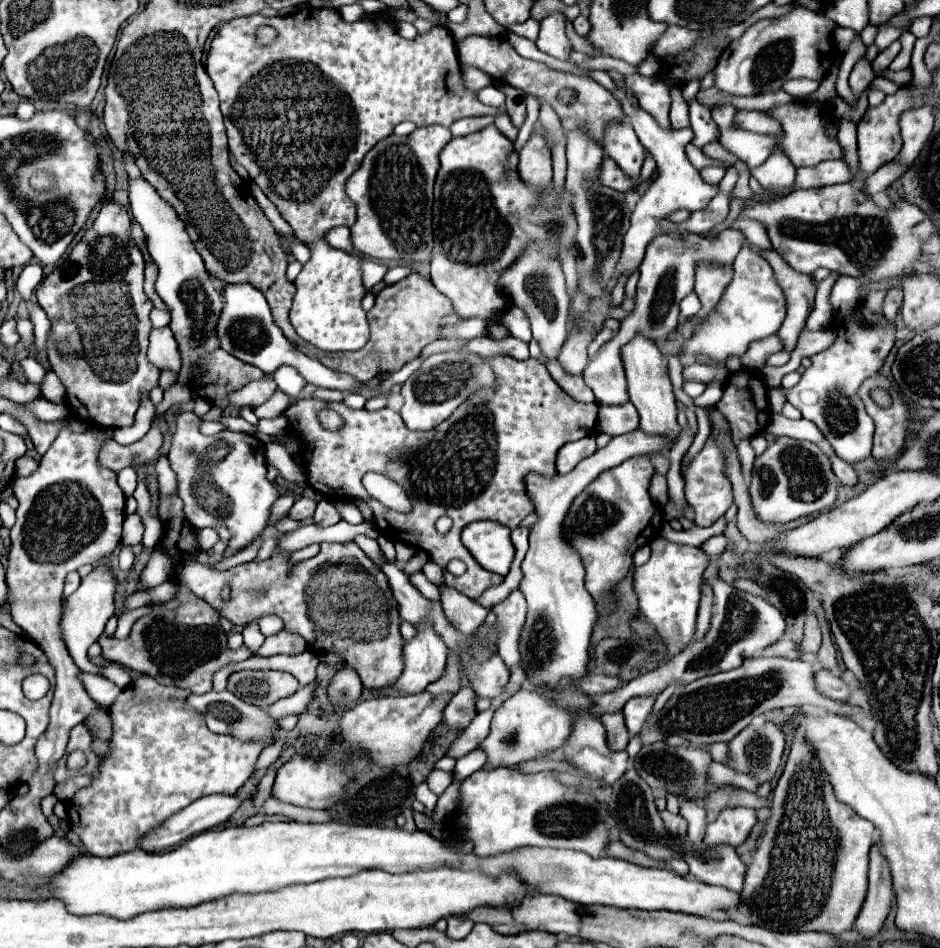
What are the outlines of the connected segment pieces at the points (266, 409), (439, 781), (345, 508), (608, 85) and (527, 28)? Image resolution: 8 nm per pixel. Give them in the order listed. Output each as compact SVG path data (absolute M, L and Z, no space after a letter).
M278 389L266 403L254 407L254 415L256 415L256 417L270 417L270 419L272 419L272 417L278 417L284 409L288 409L290 403L292 403L292 397L286 395L286 393L282 393L282 391Z
M434 769L434 771L428 775L426 783L430 785L430 789L432 789L436 795L442 795L442 793L446 791L446 787L452 783L452 773L448 773L448 771L440 771L440 769Z
M336 503L336 507L338 507L338 511L342 513L342 519L344 519L344 521L348 521L348 523L352 523L352 525L358 525L358 523L364 521L362 515L360 515L360 511L358 511L352 503Z
M592 70L590 71L589 77L594 79L596 82L601 84L607 90L613 92L615 89L615 83L610 79L609 75L601 70Z
M530 17L528 21L524 21L524 23L516 23L516 25L510 25L508 29L510 29L512 33L516 33L516 35L522 35L522 37L530 39L530 41L536 41L540 29L540 22Z

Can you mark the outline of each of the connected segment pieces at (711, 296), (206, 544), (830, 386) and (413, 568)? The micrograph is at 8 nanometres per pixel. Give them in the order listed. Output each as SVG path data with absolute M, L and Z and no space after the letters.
M700 265L696 271L696 287L702 301L702 311L698 317L706 317L718 303L726 285L732 281L732 267L716 267L716 265Z
M194 529L194 535L196 535L200 551L208 551L218 543L218 537L216 537L214 529Z
M838 277L832 293L830 303L836 313L836 325L834 329L840 333L836 341L822 353L816 353L812 357L812 367L808 367L800 379L800 383L792 389L784 389L786 399L802 413L804 419L818 425L818 429L824 433L824 437L834 447L836 455L848 461L850 465L868 459L872 453L872 435L874 435L874 423L864 411L862 401L856 397L858 387L866 377L872 377L882 367L886 355L890 353L896 335L894 327L888 329L874 329L874 327L862 327L852 321L852 313L860 305L858 299L860 293L860 279L856 277Z
M418 551L406 565L404 565L404 571L406 573L416 573L416 571L422 571L422 567L424 567L424 563L428 561L428 553L424 553L424 551Z

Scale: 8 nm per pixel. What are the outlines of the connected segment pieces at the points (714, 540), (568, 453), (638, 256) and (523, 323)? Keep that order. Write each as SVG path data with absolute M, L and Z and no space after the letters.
M723 535L713 536L705 541L701 548L709 556L718 557L727 545L727 539Z
M588 435L588 437L584 437L584 439L580 439L580 441L574 441L574 443L564 445L564 447L558 451L558 457L556 457L556 471L558 471L558 473L568 473L568 471L572 471L582 459L590 457L594 451L596 451L594 435Z
M616 89L614 95L616 95L616 99L624 105L624 113L628 113L628 119L632 121L634 131L636 131L640 143L642 143L642 145L648 149L648 153L654 157L660 175L658 175L658 179L650 185L650 189L644 193L644 197L638 201L638 205L636 205L636 209L634 209L634 213L632 213L632 225L630 225L626 237L624 237L624 247L622 247L622 255L620 255L620 261L618 261L618 269L616 269L614 279L610 281L608 289L612 289L612 287L616 285L616 279L618 279L618 275L620 275L622 271L630 271L630 273L632 273L634 269L640 267L646 245L652 241L652 237L664 233L664 231L658 227L658 221L660 221L660 219L666 219L668 213L678 211L678 209L688 209L688 211L704 209L704 207L710 203L710 199L720 191L718 185L708 185L708 183L704 183L704 181L700 179L698 169L690 163L690 159L688 159L686 153L684 153L684 147L686 147L686 145L692 141L692 137L694 137L694 133L692 133L690 127L688 127L688 129L678 129L678 131L674 131L674 129L662 129L650 113L646 113L644 109L634 109L634 107L630 105L630 101L626 99L626 95L624 95L622 89Z
M512 305L512 307L508 307L508 309L504 309L500 313L498 321L500 321L500 325L504 325L508 329L510 335L514 335L514 337L530 343L532 333L530 333L530 325L528 325L528 319L524 317L522 309L518 309L518 307Z

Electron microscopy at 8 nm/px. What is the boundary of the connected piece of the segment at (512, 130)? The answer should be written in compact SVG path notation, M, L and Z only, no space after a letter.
M500 115L500 117L496 117L496 121L494 121L494 125L496 125L496 129L504 135L504 137L508 137L510 141L514 141L516 139L516 133L518 133L518 129L510 123L510 117L508 115Z

